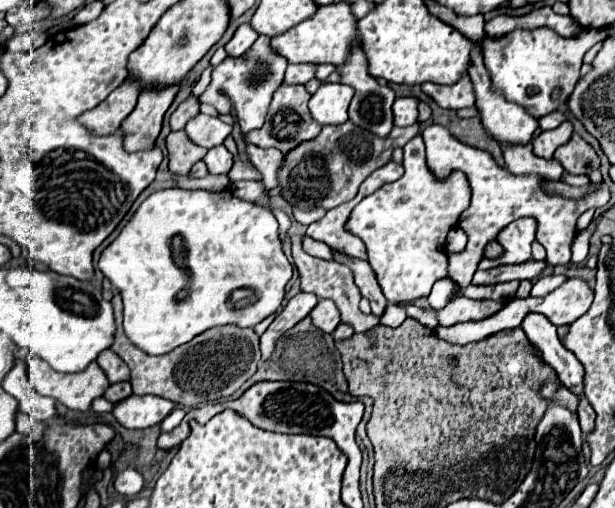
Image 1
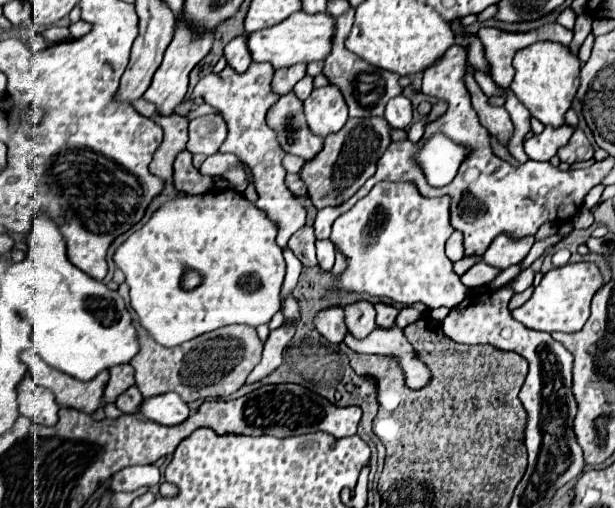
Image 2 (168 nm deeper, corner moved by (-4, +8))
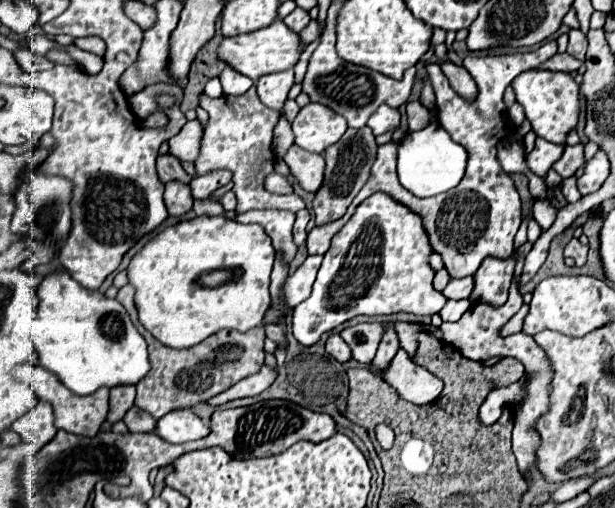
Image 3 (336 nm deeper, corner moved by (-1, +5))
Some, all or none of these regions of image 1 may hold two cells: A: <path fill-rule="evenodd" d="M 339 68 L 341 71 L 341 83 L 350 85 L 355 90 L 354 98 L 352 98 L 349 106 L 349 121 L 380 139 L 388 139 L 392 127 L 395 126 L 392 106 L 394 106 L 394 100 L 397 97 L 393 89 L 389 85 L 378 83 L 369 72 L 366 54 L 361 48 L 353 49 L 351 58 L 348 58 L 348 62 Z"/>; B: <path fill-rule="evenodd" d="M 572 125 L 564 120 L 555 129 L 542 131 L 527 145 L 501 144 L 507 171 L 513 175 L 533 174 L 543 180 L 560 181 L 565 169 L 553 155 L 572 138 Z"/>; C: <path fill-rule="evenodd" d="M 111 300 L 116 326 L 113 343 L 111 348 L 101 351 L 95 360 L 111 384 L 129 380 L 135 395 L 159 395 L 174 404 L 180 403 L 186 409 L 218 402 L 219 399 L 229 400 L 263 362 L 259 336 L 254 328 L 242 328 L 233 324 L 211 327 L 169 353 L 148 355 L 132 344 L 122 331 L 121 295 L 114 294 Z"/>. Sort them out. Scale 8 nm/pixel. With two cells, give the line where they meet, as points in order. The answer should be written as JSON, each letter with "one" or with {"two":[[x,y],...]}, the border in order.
{"A":"one","B":{"two":[[531,143],[533,151],[540,157],[553,158]]},"C":{"two":[[110,348],[128,367],[129,379]]}}

